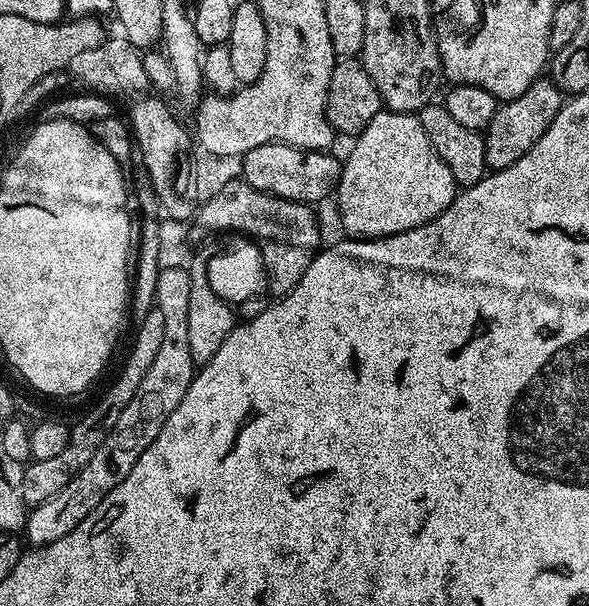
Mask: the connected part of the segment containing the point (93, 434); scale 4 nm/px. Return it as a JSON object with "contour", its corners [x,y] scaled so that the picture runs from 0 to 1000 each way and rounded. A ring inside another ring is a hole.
{"contour":[[[260,508],[241,530],[233,533],[231,541],[234,546],[228,551],[228,573],[222,574],[221,586],[216,587],[214,599],[200,617],[200,625],[175,647],[173,658],[132,698],[124,698],[122,728],[115,733],[115,739],[109,739],[109,746],[102,746],[102,752],[88,759],[53,761],[42,771],[44,784],[37,792],[34,790],[34,804],[46,837],[56,838],[75,832],[75,825],[88,825],[88,818],[95,818],[102,805],[114,802],[134,782],[143,766],[149,766],[156,752],[163,752],[163,739],[177,733],[197,693],[204,693],[204,680],[211,680],[211,667],[217,667],[217,660],[231,653],[231,644],[238,640],[238,627],[244,627],[244,614],[258,607],[258,594],[265,594],[265,581],[272,581],[272,568],[278,563],[278,521],[268,510]]]}

